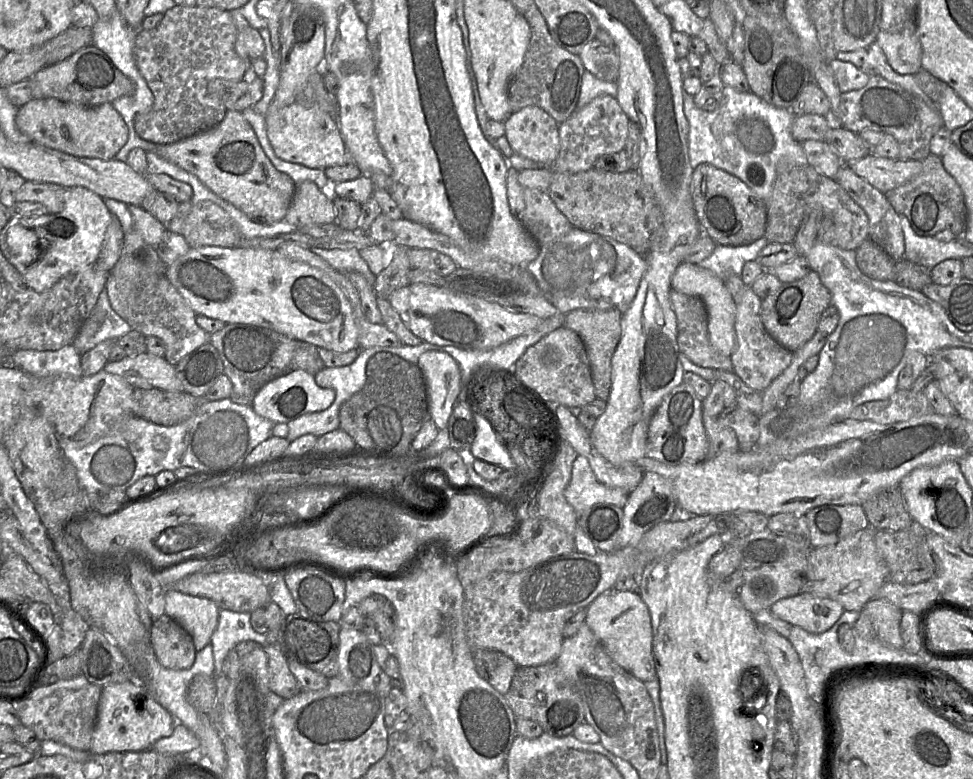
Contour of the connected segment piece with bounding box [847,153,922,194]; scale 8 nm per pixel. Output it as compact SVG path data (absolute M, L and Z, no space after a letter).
M868 153L847 166L877 190L886 194L917 176L922 170L922 161L882 158Z

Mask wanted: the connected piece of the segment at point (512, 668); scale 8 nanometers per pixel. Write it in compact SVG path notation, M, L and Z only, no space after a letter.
M488 649L474 650L474 665L479 676L503 696L518 667L508 656Z

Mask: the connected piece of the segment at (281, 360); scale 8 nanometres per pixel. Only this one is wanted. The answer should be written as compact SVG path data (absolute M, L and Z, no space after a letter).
M225 324L221 330L210 334L209 343L218 351L224 374L232 383L231 400L241 405L252 406L257 392L280 376L294 370L304 370L315 376L325 367L315 345L258 326Z

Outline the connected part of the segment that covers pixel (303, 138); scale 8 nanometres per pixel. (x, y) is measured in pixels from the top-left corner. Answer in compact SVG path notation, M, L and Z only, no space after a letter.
M302 92L293 104L277 114L266 114L265 125L275 154L284 161L322 170L351 162L336 119L317 107L306 105L302 101Z

